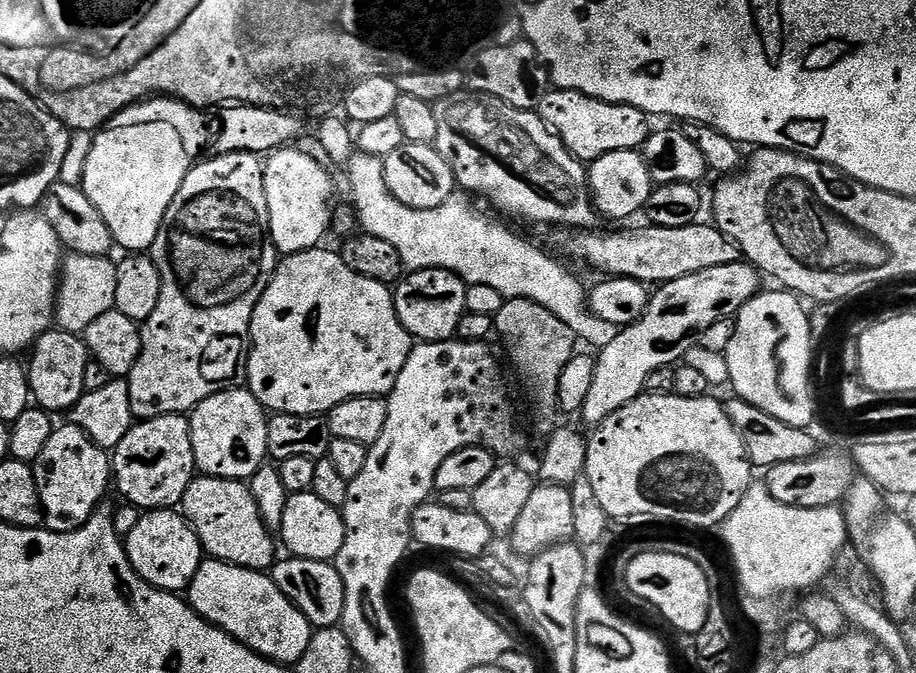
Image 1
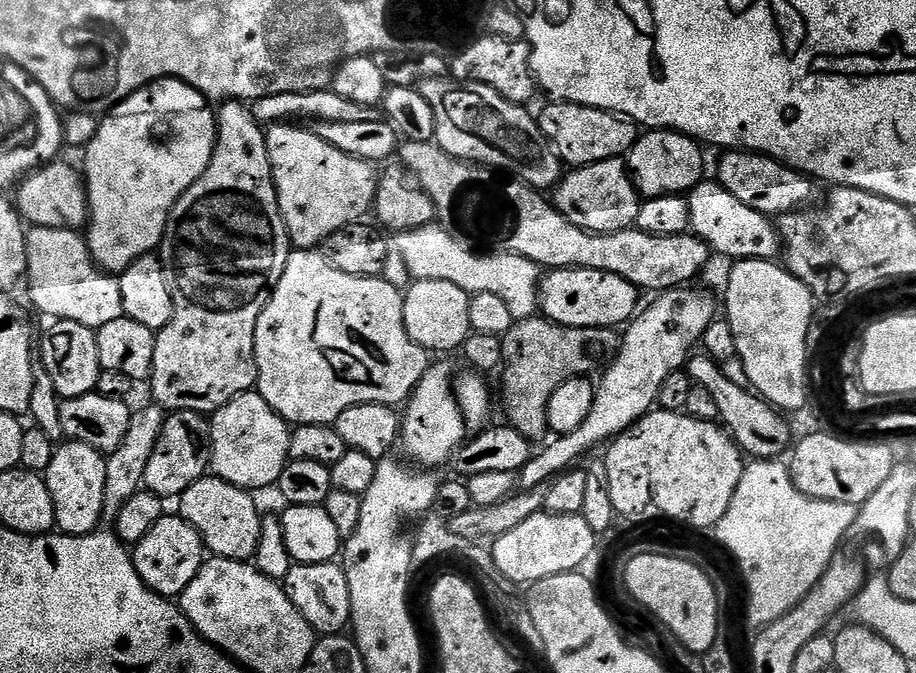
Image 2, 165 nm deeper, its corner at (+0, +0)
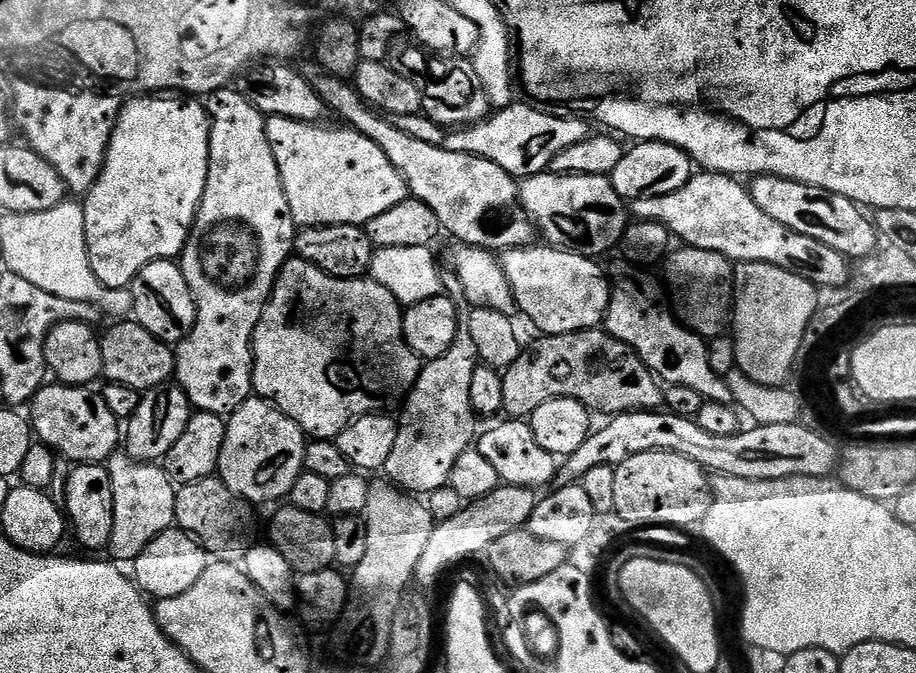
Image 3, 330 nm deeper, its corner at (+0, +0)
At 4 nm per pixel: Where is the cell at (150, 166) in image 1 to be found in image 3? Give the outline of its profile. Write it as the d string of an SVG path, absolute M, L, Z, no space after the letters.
M132 98L120 109L120 117L116 120L114 134L110 138L108 153L104 159L102 170L94 182L94 186L83 197L84 221L86 222L86 250L90 258L90 266L94 274L98 274L98 282L107 288L128 288L134 278L142 270L142 266L150 266L155 260L176 260L180 251L186 246L188 235L192 233L192 223L196 217L198 206L202 202L202 194L206 190L208 177L208 151L210 150L210 121L207 107L199 99L194 98L191 104L160 103L146 99L143 103Z

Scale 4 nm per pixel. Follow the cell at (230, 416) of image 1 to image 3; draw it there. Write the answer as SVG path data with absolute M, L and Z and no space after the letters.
M259 398L247 400L242 406L238 406L238 410L227 417L226 423L228 429L222 442L219 479L223 480L224 485L241 500L253 505L268 504L271 500L282 499L283 496L285 499L291 493L300 473L304 471L306 433L275 404Z

